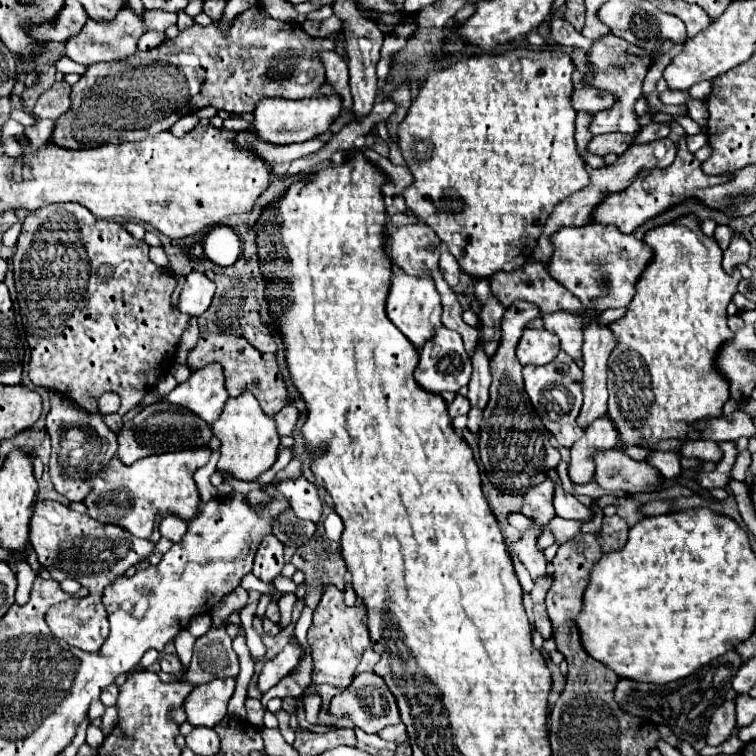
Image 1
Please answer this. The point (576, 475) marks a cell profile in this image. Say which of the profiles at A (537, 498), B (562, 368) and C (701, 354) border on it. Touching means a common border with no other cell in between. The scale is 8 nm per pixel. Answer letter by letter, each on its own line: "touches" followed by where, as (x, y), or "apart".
A: apart
B: touches (577, 439)
C: touches (614, 428)

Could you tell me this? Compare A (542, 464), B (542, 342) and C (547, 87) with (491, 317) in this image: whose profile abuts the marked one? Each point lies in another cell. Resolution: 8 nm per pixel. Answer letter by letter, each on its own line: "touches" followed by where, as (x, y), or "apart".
A: touches (500, 333)
B: apart
C: touches (480, 278)

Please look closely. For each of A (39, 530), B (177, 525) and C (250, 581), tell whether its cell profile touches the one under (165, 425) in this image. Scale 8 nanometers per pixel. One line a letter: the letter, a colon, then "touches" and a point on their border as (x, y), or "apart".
A: apart
B: apart
C: apart

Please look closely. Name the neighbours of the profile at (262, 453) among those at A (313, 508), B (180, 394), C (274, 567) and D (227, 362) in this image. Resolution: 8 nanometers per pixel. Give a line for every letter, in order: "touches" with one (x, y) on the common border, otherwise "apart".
A: apart
B: touches (221, 411)
C: apart
D: touches (256, 399)

